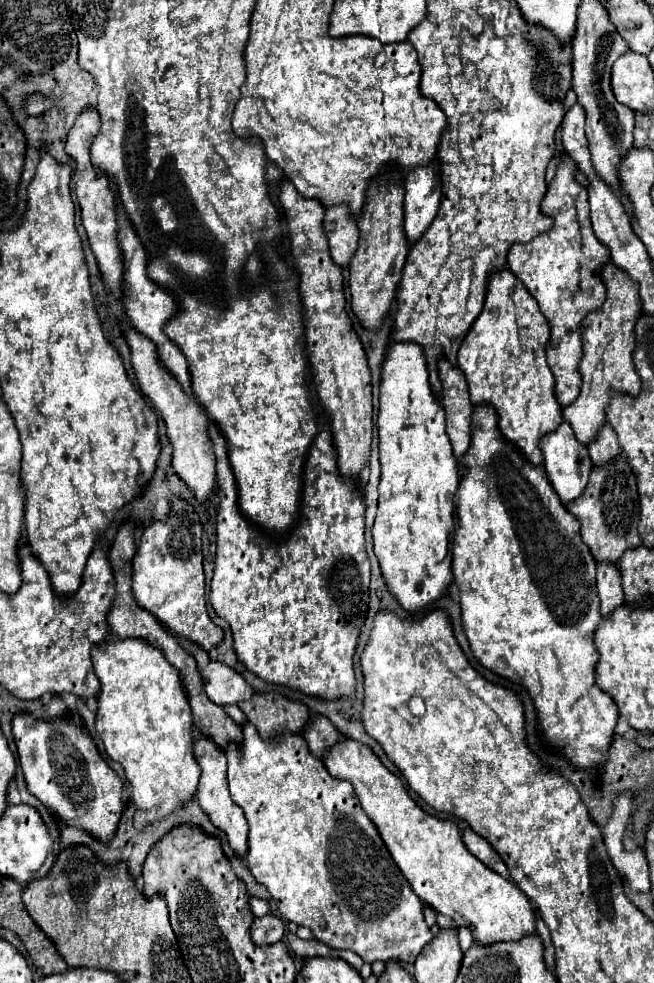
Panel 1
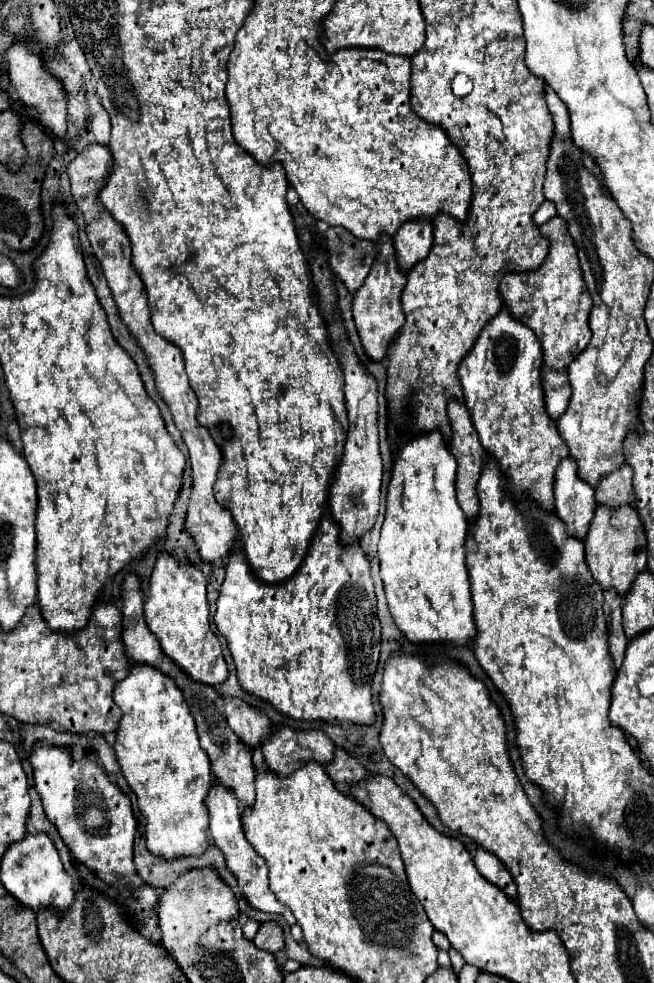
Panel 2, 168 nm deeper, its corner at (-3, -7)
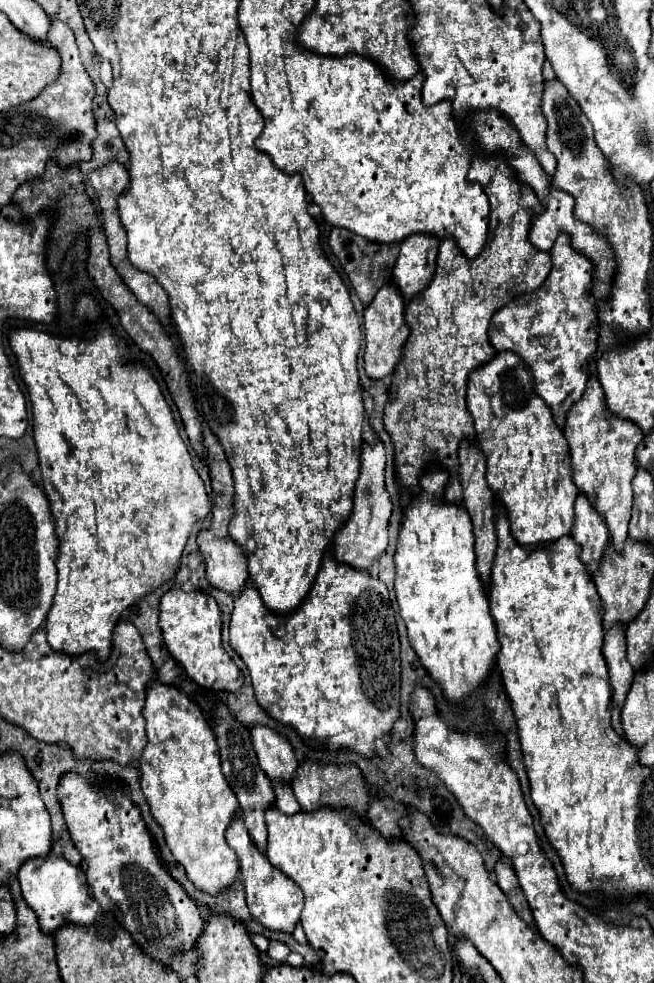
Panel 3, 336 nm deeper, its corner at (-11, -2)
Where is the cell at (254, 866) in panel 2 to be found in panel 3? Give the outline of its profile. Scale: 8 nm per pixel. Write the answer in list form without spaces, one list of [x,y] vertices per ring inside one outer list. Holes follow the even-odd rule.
[[[235,818],[231,822],[231,826],[227,830],[227,842],[241,860],[241,880],[245,886],[247,906],[249,906],[251,916],[259,924],[263,924],[267,930],[273,930],[273,932],[279,930],[285,934],[293,934],[295,924],[299,922],[299,914],[303,910],[303,902],[305,902],[303,892],[297,888],[297,884],[293,880],[289,880],[283,872],[279,872],[279,868],[273,868],[271,862],[267,860],[267,856],[255,848],[241,818]]]

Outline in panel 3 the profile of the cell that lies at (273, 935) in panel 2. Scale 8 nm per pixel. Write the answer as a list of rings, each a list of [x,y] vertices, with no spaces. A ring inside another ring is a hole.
[[[271,942],[269,944],[269,956],[277,962],[285,962],[287,956],[289,956],[289,948],[285,944],[279,944],[279,942]]]

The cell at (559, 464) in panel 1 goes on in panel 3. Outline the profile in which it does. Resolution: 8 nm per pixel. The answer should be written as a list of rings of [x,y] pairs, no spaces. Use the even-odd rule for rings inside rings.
[[[579,494],[575,500],[573,540],[581,546],[581,562],[587,566],[589,576],[593,576],[601,564],[609,532],[603,518],[595,512],[595,508],[591,508],[591,502],[583,494]]]

